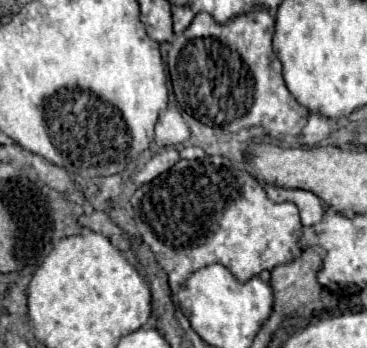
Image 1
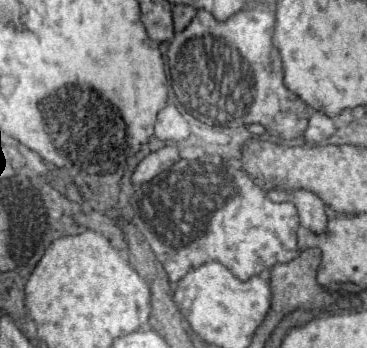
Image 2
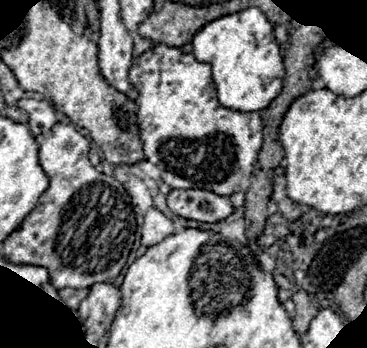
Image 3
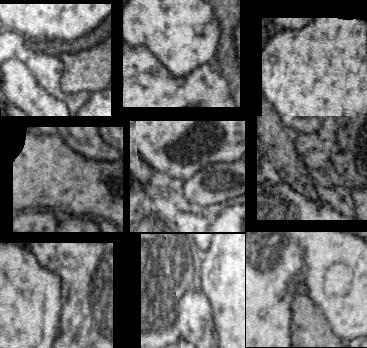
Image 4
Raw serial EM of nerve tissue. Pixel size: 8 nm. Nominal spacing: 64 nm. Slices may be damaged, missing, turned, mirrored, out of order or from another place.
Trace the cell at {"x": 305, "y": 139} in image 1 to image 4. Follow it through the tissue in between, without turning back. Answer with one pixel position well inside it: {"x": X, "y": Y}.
{"x": 27, "y": 222}

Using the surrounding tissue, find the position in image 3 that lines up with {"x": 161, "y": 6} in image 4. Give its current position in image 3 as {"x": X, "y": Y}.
{"x": 242, "y": 43}

